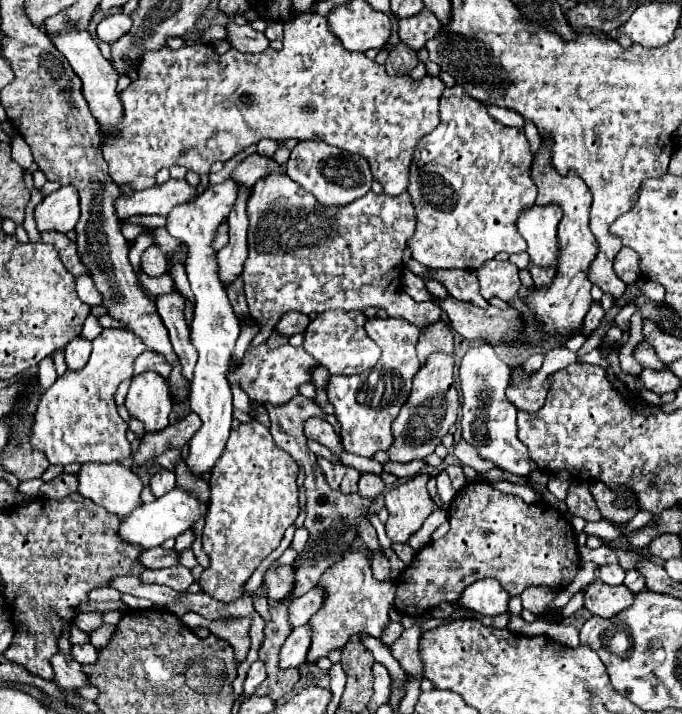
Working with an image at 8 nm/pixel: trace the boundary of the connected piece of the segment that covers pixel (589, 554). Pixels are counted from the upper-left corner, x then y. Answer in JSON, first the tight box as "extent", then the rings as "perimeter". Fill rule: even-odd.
{"extent":[579,546,617,566],"perimeter":[[[586,546],[579,548],[580,559],[583,562],[595,562],[597,566],[603,566],[603,564],[615,564],[617,562],[617,556],[611,548],[607,546],[601,546],[597,549],[589,549]]]}

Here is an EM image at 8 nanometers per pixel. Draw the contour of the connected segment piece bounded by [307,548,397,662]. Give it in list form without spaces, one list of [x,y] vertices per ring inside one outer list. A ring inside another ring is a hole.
[[[363,550],[345,552],[345,556],[325,572],[325,580],[321,580],[321,586],[327,588],[325,604],[321,606],[321,612],[309,620],[313,626],[313,642],[307,654],[309,662],[317,662],[321,656],[327,656],[333,648],[343,648],[349,640],[349,636],[357,632],[373,632],[375,638],[383,636],[383,630],[389,624],[389,610],[394,608],[396,582],[379,582],[375,580],[369,564],[369,556]]]

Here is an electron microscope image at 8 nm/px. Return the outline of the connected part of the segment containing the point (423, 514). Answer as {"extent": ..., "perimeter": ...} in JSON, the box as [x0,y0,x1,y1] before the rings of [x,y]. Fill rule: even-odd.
{"extent":[385,474,435,544],"perimeter":[[[417,474],[385,494],[389,520],[385,524],[391,542],[405,544],[433,512],[435,502],[427,492],[427,474]]]}

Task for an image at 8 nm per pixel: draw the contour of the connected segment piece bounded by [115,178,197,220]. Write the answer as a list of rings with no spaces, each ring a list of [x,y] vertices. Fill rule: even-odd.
[[[171,178],[165,184],[155,184],[143,192],[135,192],[133,196],[119,196],[117,198],[117,216],[121,220],[127,220],[129,216],[141,216],[141,214],[161,214],[165,216],[173,204],[185,202],[195,198],[197,186],[191,186],[187,180],[175,180]]]

